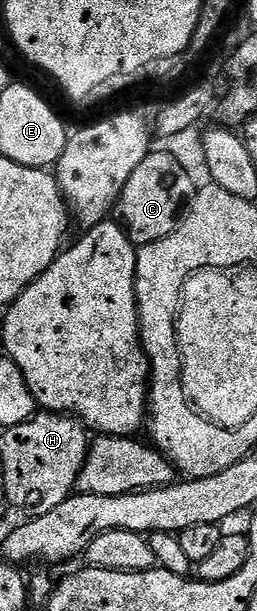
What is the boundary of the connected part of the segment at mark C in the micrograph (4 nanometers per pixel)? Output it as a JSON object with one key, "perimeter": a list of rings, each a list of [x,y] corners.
{"perimeter":[[[150,150],[121,191],[120,218],[129,233],[129,239],[136,246],[142,247],[169,236],[181,222],[196,192],[197,184],[171,152]]]}

